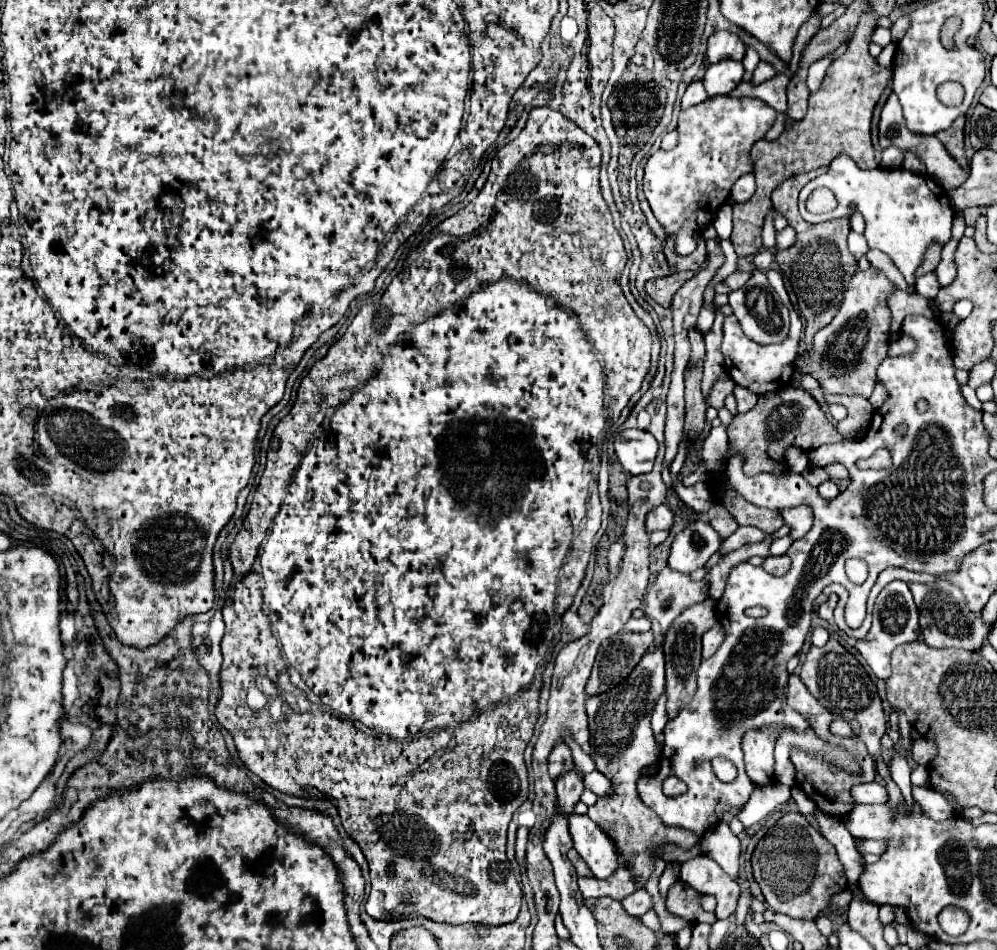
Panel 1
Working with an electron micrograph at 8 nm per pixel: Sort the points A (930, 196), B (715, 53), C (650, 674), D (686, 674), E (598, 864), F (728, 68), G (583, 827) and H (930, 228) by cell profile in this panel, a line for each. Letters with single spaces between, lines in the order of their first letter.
A H
B
C
D
E G
F

